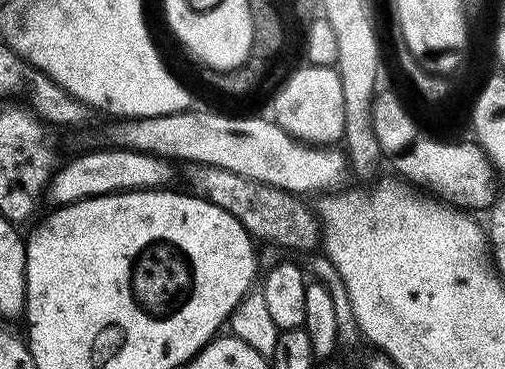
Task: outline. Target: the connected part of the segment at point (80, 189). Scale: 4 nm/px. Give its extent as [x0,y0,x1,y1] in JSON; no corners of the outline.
[47,148,172,207]

